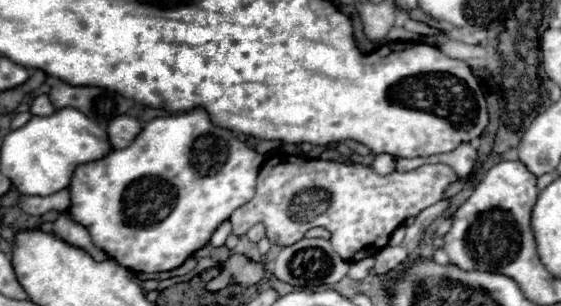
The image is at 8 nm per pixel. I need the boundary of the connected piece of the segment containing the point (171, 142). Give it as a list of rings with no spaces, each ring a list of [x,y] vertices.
[[[203,108],[153,118],[131,146],[113,150],[109,156],[81,164],[75,170],[73,184],[69,186],[73,192],[69,214],[89,228],[93,244],[121,266],[137,272],[173,270],[203,248],[215,228],[225,222],[235,208],[253,198],[257,172],[263,162],[263,154],[249,148],[231,130],[215,126]]]

